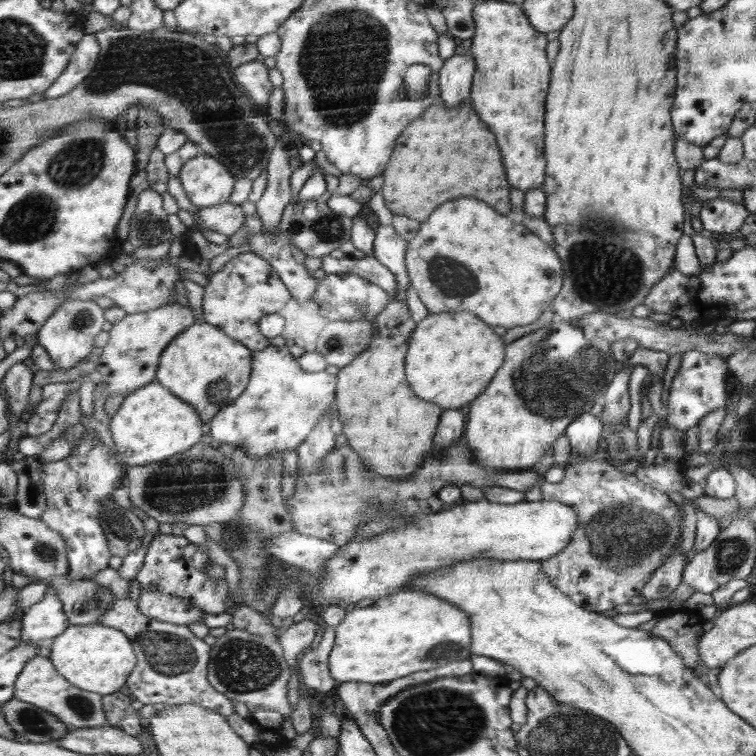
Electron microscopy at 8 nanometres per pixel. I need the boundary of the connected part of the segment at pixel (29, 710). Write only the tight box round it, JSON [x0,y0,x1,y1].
[2,697,72,742]

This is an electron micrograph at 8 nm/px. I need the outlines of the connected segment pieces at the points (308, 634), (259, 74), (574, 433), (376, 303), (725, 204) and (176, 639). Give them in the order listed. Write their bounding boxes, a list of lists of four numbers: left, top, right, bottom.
[[279,618,319,666],[234,61,274,114],[565,413,605,458],[314,273,392,321],[699,196,748,234],[100,598,235,716]]

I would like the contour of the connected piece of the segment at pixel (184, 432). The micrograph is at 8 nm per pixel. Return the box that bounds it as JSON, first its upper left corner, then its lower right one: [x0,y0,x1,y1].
[110,380,204,468]

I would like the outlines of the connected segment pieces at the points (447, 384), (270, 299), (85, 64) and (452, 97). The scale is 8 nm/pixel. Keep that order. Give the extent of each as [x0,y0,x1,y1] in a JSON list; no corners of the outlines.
[[406,311,504,409],[203,252,291,351],[45,34,102,99],[441,52,477,108]]

